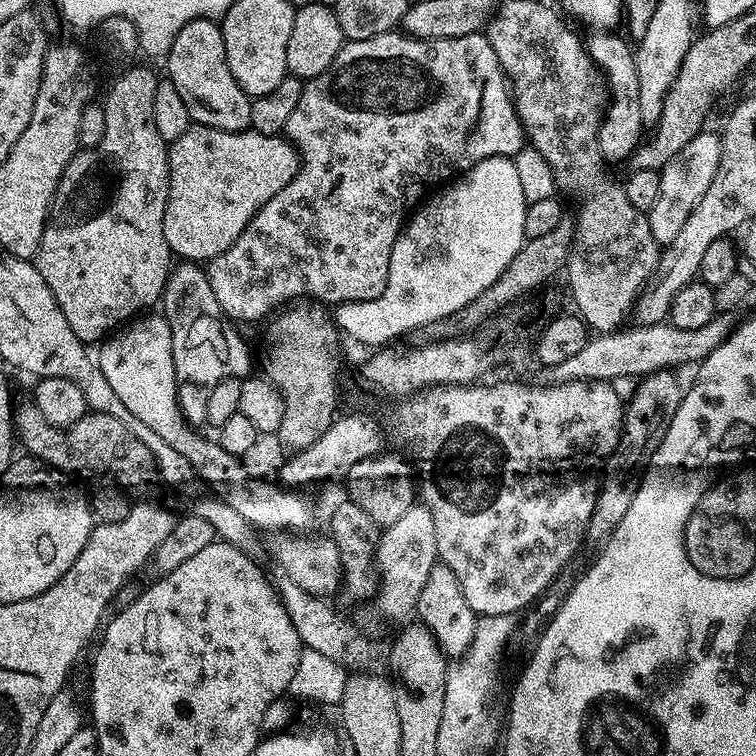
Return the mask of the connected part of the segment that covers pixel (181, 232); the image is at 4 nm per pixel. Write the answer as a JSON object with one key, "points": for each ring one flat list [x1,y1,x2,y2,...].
{"points":[[193,123,192,127,186,130,186,134,182,134,182,138,173,140,168,144,168,201,164,211,162,234,166,234,166,242,173,257,184,262,207,262,218,258,218,254,222,254,222,250,230,250,230,246,234,246,238,234,242,234,242,230,246,230,246,226,252,221,254,214,258,214,258,210,262,210,262,206,266,206,266,202,270,202,270,198,274,198,274,194,278,194,278,190,282,190,282,186,291,182,298,174,299,169,300,153,296,151,296,147,292,145,291,140,283,135,258,134,251,130,227,132,226,130,211,128,205,124]]}

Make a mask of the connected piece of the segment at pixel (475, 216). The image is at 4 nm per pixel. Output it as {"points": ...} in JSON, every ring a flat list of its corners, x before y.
{"points":[[495,156,478,162,439,190,433,191,411,213,410,219,400,229,400,237,390,250,390,274,386,290,378,298,366,302,346,302,335,305,334,319,345,337,360,344,388,346,407,332,416,332,455,316,488,286,502,278,502,270,514,262,514,254,522,250,526,234,526,210,529,200,522,194,515,159]]}

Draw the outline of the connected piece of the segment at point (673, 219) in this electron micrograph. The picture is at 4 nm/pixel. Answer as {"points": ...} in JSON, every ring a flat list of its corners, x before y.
{"points":[[700,131,697,136,690,138,666,166,659,169,660,185,658,186,658,198,654,201,654,206,647,212,647,218,650,222,650,234,662,246,674,242,674,237,682,230,686,218,698,206,702,194,706,194,707,187,714,180,714,174,718,168,718,162,722,156,722,142,719,135,714,131]]}

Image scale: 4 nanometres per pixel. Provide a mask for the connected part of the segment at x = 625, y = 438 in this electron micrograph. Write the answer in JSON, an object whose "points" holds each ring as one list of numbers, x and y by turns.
{"points":[[661,370,649,372,637,383,631,396,627,397,624,406,624,425,620,431,618,446,612,451,606,461,608,467,608,481,604,489,600,488,595,493,593,514,590,516,587,539,592,539,596,546,603,545,609,540,622,518,626,518,626,510,630,510,632,492,628,488,628,479,632,475,643,473,648,463,654,458,658,446,662,446,662,438,666,438,666,430,674,418,674,414,680,405,685,389,680,388,680,380,675,376,675,371]]}

